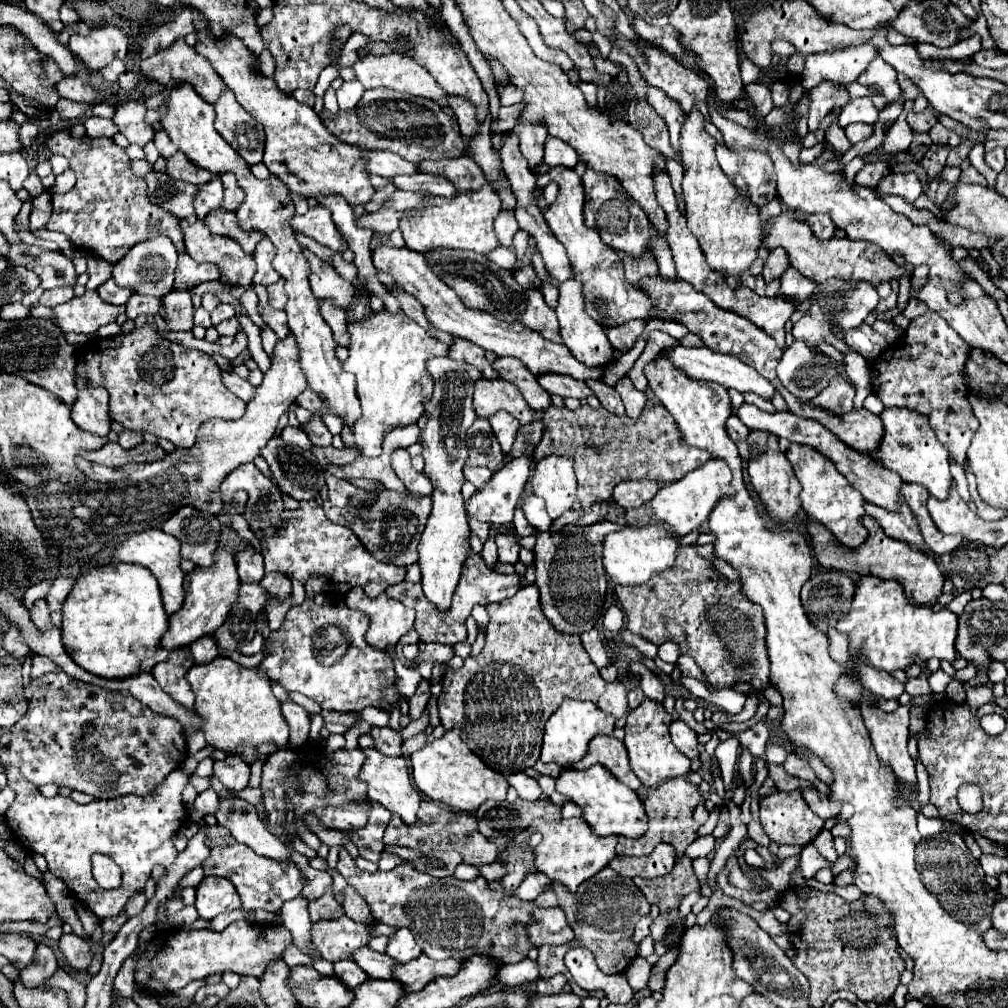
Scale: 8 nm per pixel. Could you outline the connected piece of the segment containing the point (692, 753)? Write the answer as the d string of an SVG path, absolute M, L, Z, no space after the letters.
M674 721L674 723L670 725L670 737L672 737L672 743L674 743L690 761L700 759L698 741L696 741L696 731L690 729L684 721Z

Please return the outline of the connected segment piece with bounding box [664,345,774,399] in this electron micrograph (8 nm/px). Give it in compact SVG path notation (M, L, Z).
M670 347L670 349L664 349L666 351L666 359L676 365L678 369L682 369L688 377L696 379L696 381L714 381L714 383L720 383L724 385L726 389L736 389L740 393L746 393L746 391L754 391L758 393L760 397L766 397L770 399L772 393L774 393L774 387L772 383L768 383L768 379L760 377L760 373L752 367L748 367L744 361L740 359L734 359L732 355L724 355L724 353L716 353L716 351L710 351L706 347L702 349L696 349L696 347Z

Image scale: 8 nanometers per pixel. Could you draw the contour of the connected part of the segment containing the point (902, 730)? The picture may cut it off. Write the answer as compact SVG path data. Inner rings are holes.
M910 705L906 707L898 707L896 711L892 713L884 713L880 707L860 707L862 709L862 717L864 717L864 723L870 731L870 737L872 737L872 743L876 747L876 753L880 755L880 759L892 767L894 775L898 781L906 783L906 785L916 785L918 779L916 779L916 763L914 759L908 755L906 751L906 743L908 743L908 709Z

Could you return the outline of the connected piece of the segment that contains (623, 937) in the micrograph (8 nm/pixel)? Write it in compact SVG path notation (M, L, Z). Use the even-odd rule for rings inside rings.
M604 867L600 873L596 873L592 879L584 881L576 893L568 891L564 885L556 883L554 893L558 897L558 907L566 913L568 925L576 933L574 941L554 947L554 945L542 945L540 955L538 955L538 971L542 979L550 979L556 973L566 975L568 983L572 985L572 991L578 989L574 983L570 971L564 965L564 955L572 947L586 947L594 953L596 963L602 973L614 975L614 973L624 973L634 957L638 955L638 945L632 941L636 921L644 915L650 913L650 903L646 901L644 893L634 885L632 879L626 879L618 875L612 867Z

